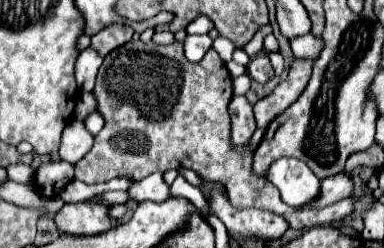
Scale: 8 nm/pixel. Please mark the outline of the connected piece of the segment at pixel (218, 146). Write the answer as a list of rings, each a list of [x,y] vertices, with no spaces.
[[[130,40],[122,44],[120,48],[112,50],[98,72],[96,78],[96,88],[94,96],[98,102],[98,112],[104,118],[104,128],[98,132],[94,138],[92,150],[74,164],[76,178],[94,184],[94,182],[106,182],[112,178],[128,176],[132,180],[142,180],[152,172],[166,172],[166,170],[180,170],[180,168],[190,168],[194,170],[200,178],[222,184],[224,190],[228,192],[228,200],[236,208],[264,208],[270,212],[276,212],[278,216],[284,216],[288,224],[298,230],[310,230],[314,226],[324,226],[330,222],[338,222],[352,214],[356,202],[360,200],[358,196],[350,196],[348,200],[340,200],[328,208],[292,208],[282,202],[280,192],[268,184],[268,180],[252,174],[252,152],[246,146],[232,148],[230,146],[230,116],[228,116],[228,102],[232,100],[232,76],[226,70],[226,64],[220,60],[216,50],[208,50],[202,62],[192,64],[184,58],[184,50],[180,42],[174,42],[170,46],[158,46],[154,42],[140,42],[140,40]]]

